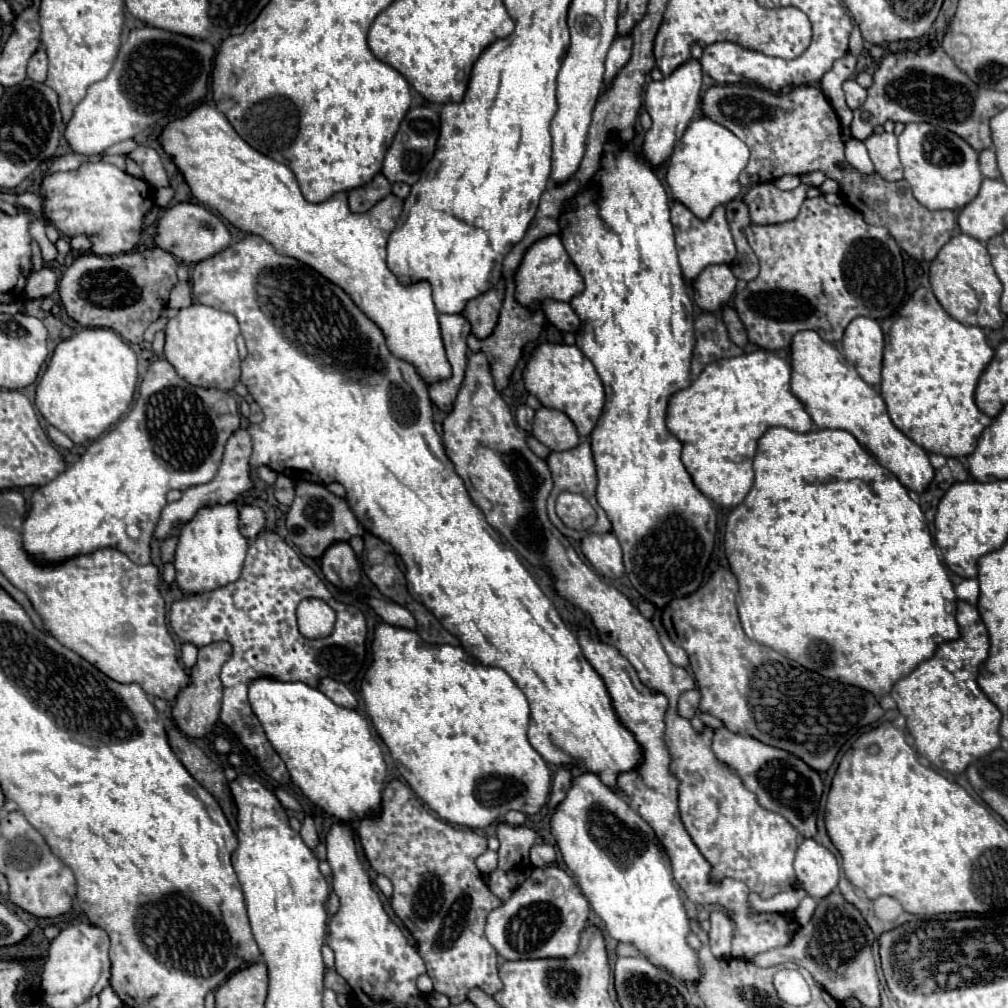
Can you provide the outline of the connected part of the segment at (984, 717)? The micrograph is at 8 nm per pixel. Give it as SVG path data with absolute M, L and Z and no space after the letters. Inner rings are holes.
M958 601L958 625L960 637L938 645L936 655L920 663L910 675L900 679L890 697L896 701L898 711L906 717L908 731L914 737L914 745L920 757L924 757L938 771L950 771L954 775L964 773L976 759L1000 749L1000 709L978 687L978 669L986 661L990 651L990 639L986 625L974 605Z

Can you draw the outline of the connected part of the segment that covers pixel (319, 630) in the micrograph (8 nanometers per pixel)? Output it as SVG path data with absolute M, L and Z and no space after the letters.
M304 599L298 605L298 627L300 633L308 639L326 637L334 629L336 615L330 605L320 599Z

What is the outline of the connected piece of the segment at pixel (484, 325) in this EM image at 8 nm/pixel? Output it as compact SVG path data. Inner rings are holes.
M490 289L488 293L472 299L462 313L472 325L472 335L476 335L478 339L486 339L488 335L492 335L498 323L500 307L502 307L502 295L496 289Z

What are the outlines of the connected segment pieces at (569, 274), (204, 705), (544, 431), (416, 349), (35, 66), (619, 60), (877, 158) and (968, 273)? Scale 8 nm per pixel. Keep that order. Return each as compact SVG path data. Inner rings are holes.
M548 235L544 239L538 239L524 253L524 263L520 263L516 271L516 299L520 299L520 303L528 303L528 307L536 307L536 303L540 303L542 309L542 303L546 299L570 301L582 291L584 291L584 281L576 271L576 267L572 265L572 259L568 257L562 239L558 235Z
M218 641L218 643L210 643L198 649L198 661L196 665L190 669L190 677L192 677L192 685L188 685L186 689L182 689L176 697L176 703L172 707L172 719L176 721L178 729L188 737L188 739L202 739L206 737L214 723L220 717L220 709L222 709L222 683L220 683L220 669L226 663L226 659L232 655L232 645L226 641Z
M540 407L534 417L532 435L550 451L568 451L580 443L574 423L562 411Z
M198 105L194 107L186 117L170 121L160 137L158 137L162 149L172 157L174 165L184 175L192 195L206 207L218 211L230 225L244 233L254 233L264 237L280 255L288 255L294 259L300 259L304 265L310 265L312 269L320 271L328 281L336 283L340 289L344 289L350 299L384 331L388 349L412 363L418 373L424 377L426 383L434 383L436 379L450 377L452 369L444 355L444 345L440 337L440 325L438 325L438 313L434 309L432 301L432 289L428 283L414 283L410 287L404 287L396 281L392 271L386 267L386 241L392 229L396 227L396 221L402 213L402 199L388 195L380 203L376 203L368 213L354 215L348 209L348 195L336 193L332 199L324 203L308 203L296 183L294 173L274 159L258 153L252 149L228 123L224 113L220 113L214 105Z
M40 47L40 49L32 55L32 59L30 59L30 63L28 63L28 77L30 77L32 81L44 83L44 81L46 81L46 71L48 71L48 59L46 59L44 47Z
M618 35L606 55L606 73L604 73L604 83L610 85L614 75L628 63L632 55L632 37L630 35Z
M880 133L870 135L864 141L870 159L876 167L876 173L882 175L888 181L900 181L902 179L902 163L898 159L898 141L894 133Z
M964 233L954 235L932 261L928 275L936 299L956 321L982 329L1002 327L1002 311L1000 311L1002 283L990 263L990 255L984 243Z

